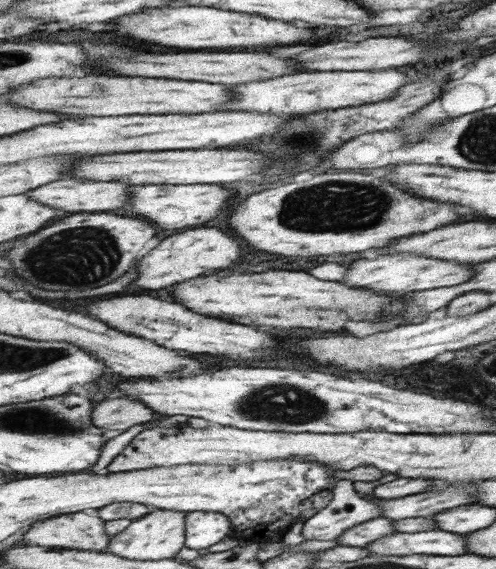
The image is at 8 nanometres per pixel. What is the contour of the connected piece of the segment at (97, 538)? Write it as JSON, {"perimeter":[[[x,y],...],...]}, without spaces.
{"perimeter":[[[85,511],[38,521],[23,535],[23,538],[27,545],[47,549],[98,550],[98,552],[106,551],[112,540],[106,533],[106,521],[96,513]]]}

